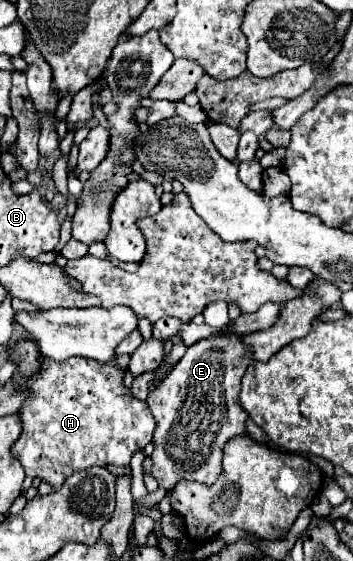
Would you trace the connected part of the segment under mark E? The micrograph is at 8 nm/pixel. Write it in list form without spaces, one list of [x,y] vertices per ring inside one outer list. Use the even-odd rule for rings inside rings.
[[[215,336],[215,340],[203,340],[187,348],[185,356],[177,362],[171,374],[159,384],[155,390],[149,392],[147,404],[155,418],[155,432],[153,444],[155,450],[151,454],[151,474],[159,482],[161,488],[171,490],[179,480],[195,480],[201,484],[211,486],[221,474],[221,452],[223,444],[233,436],[247,434],[245,422],[247,412],[241,408],[239,392],[241,392],[241,378],[251,364],[251,350],[243,348],[239,336]]]

